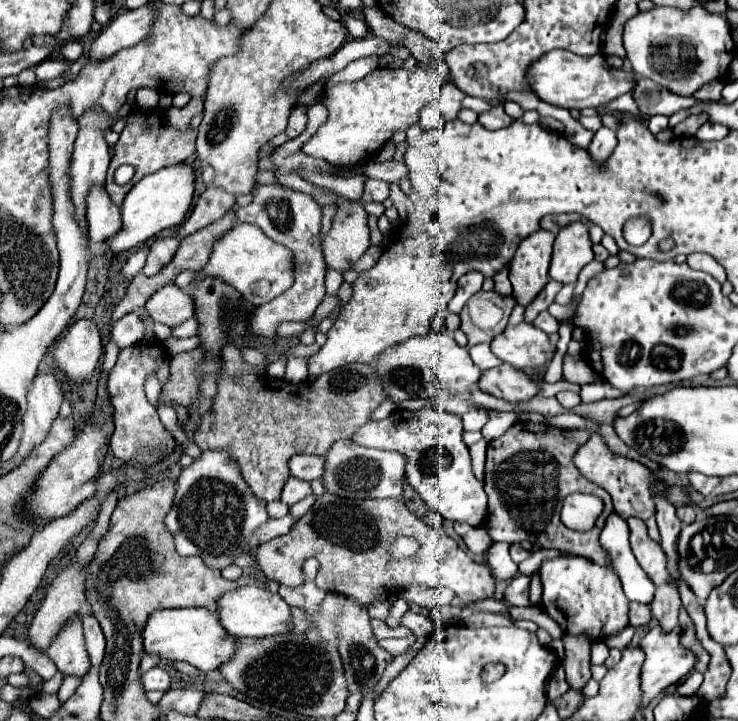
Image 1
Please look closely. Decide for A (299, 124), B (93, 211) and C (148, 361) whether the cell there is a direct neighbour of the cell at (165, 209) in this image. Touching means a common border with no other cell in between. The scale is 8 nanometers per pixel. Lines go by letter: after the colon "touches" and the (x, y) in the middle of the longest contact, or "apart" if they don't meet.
A: apart
B: touches (118, 230)
C: apart

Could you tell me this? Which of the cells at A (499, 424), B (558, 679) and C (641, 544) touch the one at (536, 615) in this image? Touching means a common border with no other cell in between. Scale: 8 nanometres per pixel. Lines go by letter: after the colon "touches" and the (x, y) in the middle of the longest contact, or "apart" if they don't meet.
A: apart
B: apart
C: apart

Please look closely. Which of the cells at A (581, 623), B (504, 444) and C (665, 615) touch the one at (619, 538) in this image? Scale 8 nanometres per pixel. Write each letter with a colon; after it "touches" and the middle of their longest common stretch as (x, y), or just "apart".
A: touches (620, 582)
B: touches (602, 548)
C: touches (654, 595)

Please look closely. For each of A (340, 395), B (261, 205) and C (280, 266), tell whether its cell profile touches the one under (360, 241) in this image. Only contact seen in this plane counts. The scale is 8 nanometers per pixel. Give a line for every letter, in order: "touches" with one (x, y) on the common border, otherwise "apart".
A: apart
B: touches (323, 255)
C: apart

